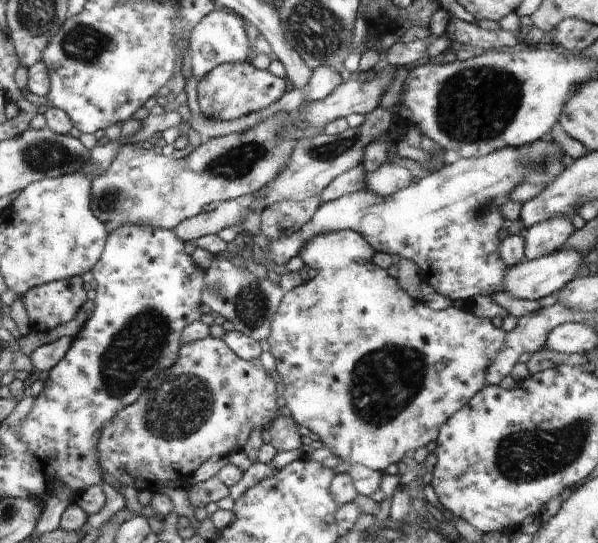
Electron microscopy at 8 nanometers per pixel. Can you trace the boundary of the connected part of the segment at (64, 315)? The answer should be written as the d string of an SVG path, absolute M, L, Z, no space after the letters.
M81 277L51 281L28 290L22 296L30 328L35 332L51 331L51 328L57 328L59 324L73 320L79 308L85 304L85 300L87 294L83 290Z

